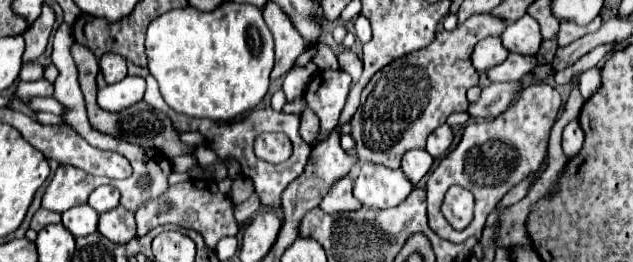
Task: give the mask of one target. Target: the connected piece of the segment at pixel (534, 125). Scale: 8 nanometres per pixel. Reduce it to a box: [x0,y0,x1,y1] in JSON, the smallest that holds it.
[425,82,561,244]

